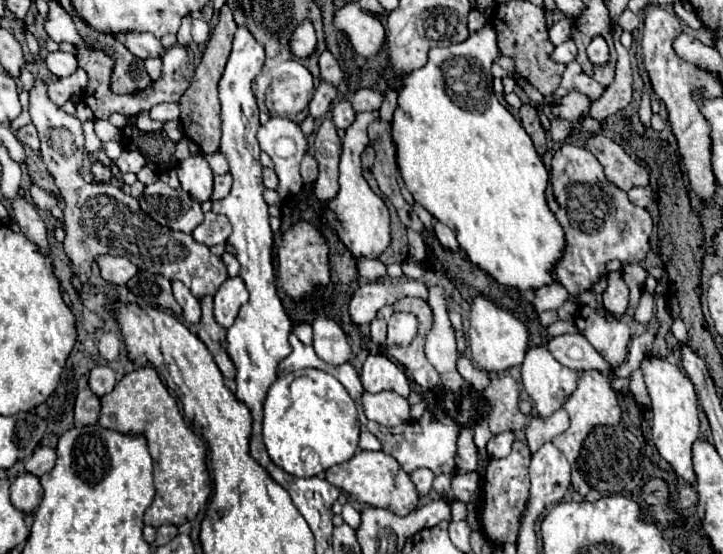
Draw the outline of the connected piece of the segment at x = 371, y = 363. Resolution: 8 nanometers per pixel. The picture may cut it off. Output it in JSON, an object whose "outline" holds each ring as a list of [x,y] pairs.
{"outline":[[[385,355],[367,357],[361,371],[361,383],[363,383],[363,389],[369,393],[393,391],[405,399],[409,399],[409,393],[411,393],[405,371],[397,367],[393,361],[389,361]]]}

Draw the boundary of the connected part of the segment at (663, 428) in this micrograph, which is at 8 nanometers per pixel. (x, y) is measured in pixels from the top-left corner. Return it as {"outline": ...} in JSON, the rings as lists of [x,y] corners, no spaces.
{"outline":[[[645,357],[641,363],[641,371],[651,397],[653,443],[657,443],[659,455],[673,467],[673,471],[679,477],[683,477],[689,485],[695,485],[691,447],[695,439],[701,437],[701,429],[699,429],[699,401],[693,383],[683,375],[683,371],[677,365],[655,357]]]}

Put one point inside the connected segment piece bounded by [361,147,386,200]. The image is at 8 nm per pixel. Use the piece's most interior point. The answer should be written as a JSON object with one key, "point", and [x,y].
{"point":[368,156]}

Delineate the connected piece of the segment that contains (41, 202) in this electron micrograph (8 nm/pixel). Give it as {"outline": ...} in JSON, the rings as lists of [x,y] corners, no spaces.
{"outline":[[[37,183],[31,185],[29,195],[33,197],[33,201],[35,201],[35,205],[37,205],[39,209],[51,209],[51,207],[55,205],[55,199],[53,199],[49,193],[45,193]]]}

